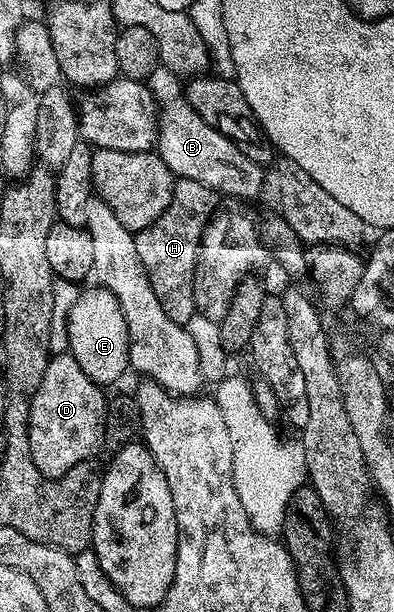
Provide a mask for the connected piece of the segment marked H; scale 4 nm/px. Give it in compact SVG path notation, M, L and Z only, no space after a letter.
M176 178L173 196L169 200L169 208L149 224L149 228L135 234L137 256L141 256L141 264L149 276L149 284L156 294L165 316L173 320L173 324L181 327L188 325L190 318L196 317L193 304L193 276L199 255L201 236L205 232L207 222L217 209L216 191L205 184L188 178Z

